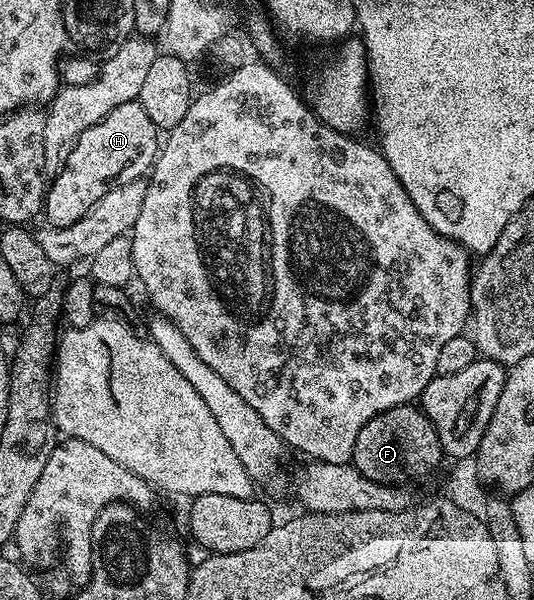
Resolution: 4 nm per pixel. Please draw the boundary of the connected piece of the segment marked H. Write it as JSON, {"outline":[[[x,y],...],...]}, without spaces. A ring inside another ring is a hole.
{"outline":[[[139,100],[113,107],[101,123],[89,127],[77,139],[63,168],[50,178],[45,198],[45,217],[51,220],[48,222],[55,227],[77,223],[101,195],[118,185],[140,180],[154,166],[160,148],[161,130],[149,119]]]}

